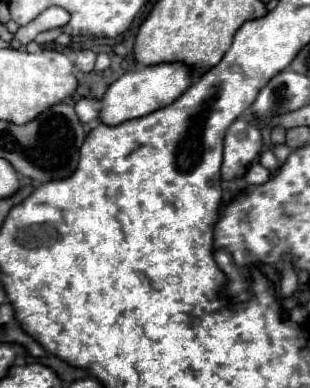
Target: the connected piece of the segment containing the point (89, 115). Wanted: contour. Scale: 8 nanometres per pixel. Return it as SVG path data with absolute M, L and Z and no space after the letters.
M79 99L75 103L75 113L79 115L79 119L83 123L91 123L91 121L95 121L99 117L99 111L97 111L97 107L95 107L95 103L91 99Z

